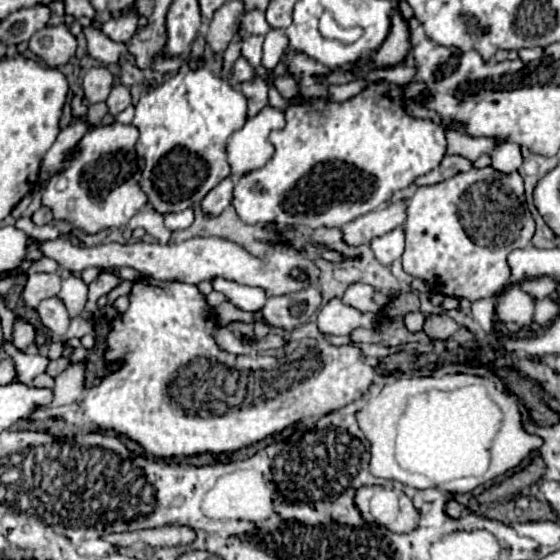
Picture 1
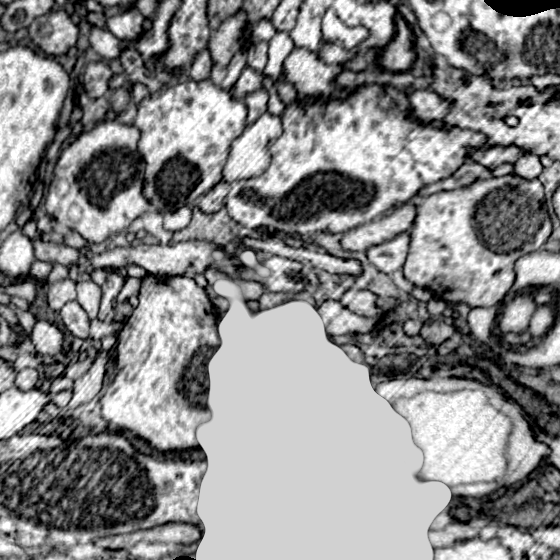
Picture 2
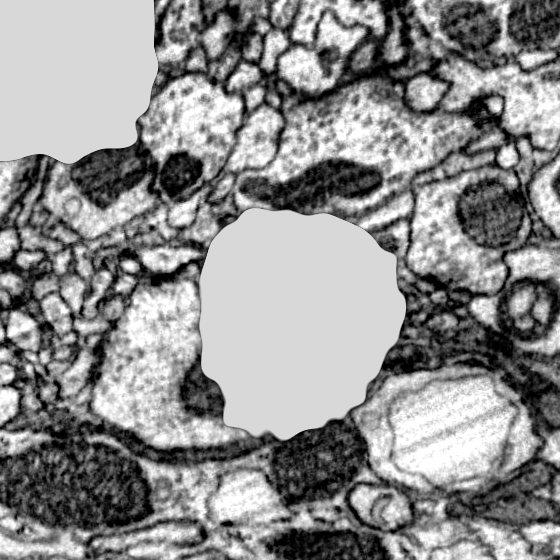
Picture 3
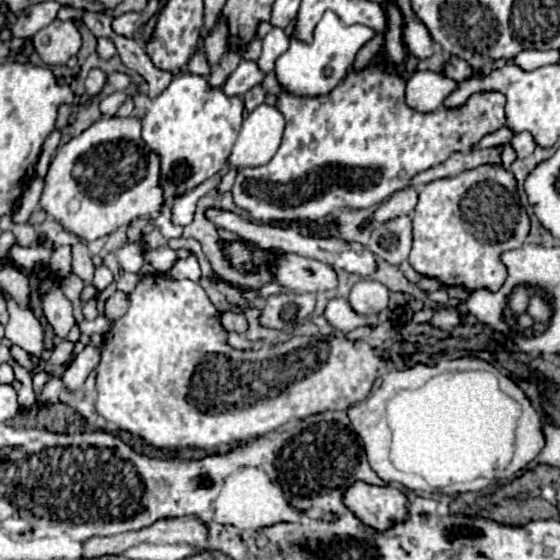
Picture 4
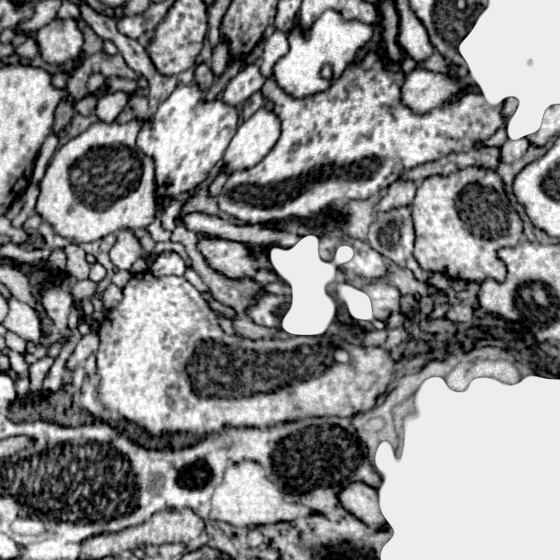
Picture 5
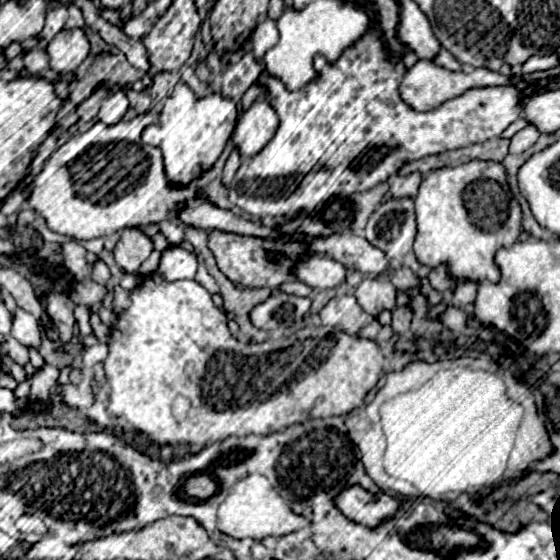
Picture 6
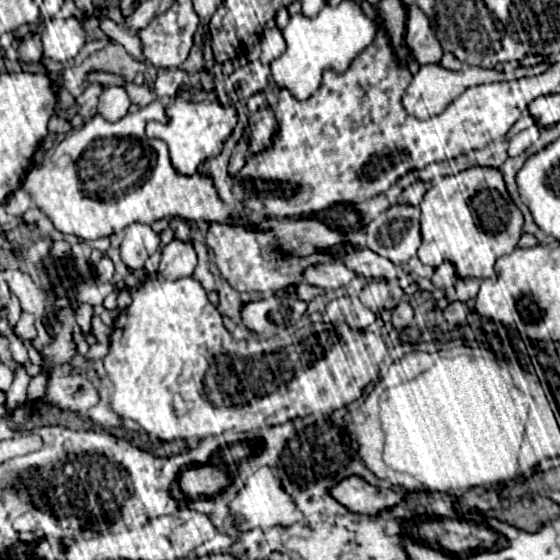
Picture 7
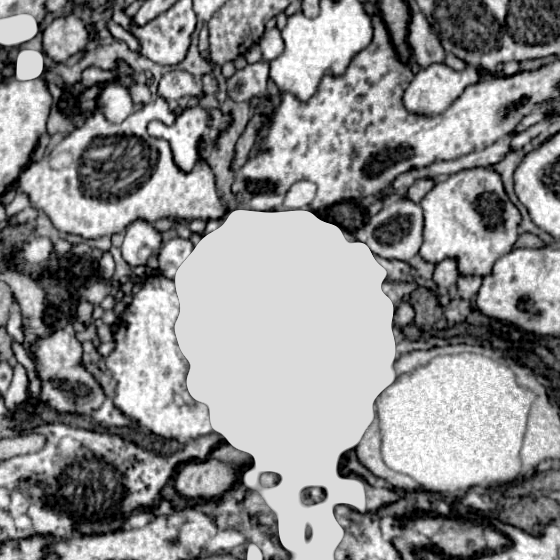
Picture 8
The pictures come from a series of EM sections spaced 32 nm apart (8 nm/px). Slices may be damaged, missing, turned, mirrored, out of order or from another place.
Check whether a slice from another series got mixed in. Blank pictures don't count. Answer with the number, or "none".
none

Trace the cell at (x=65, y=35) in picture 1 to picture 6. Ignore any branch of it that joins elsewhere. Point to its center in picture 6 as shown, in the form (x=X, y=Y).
(x=68, y=49)

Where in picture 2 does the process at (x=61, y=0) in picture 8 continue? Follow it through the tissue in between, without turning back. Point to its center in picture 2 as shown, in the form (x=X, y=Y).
(x=21, y=13)

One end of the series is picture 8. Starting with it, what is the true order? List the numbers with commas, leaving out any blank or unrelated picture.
8, 7, 6, 5, 4, 3, 2, 1

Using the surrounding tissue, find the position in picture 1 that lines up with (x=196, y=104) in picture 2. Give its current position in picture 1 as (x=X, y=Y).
(x=193, y=96)

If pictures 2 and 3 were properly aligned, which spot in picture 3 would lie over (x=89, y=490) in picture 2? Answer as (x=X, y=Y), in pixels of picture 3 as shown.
(x=89, y=488)

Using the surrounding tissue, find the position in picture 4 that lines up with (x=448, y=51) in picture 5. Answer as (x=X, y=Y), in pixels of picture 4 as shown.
(x=452, y=48)

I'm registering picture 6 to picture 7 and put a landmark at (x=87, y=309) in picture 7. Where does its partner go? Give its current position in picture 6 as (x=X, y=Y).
(x=86, y=310)

